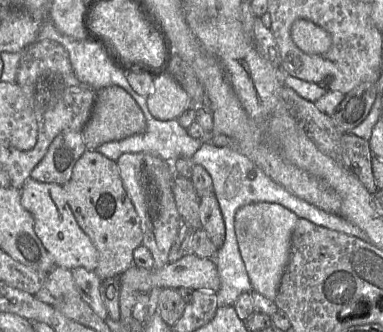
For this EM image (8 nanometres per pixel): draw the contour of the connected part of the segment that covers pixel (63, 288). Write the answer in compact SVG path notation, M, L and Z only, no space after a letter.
M58 266L48 273L44 284L34 296L51 306L80 297L71 271Z

